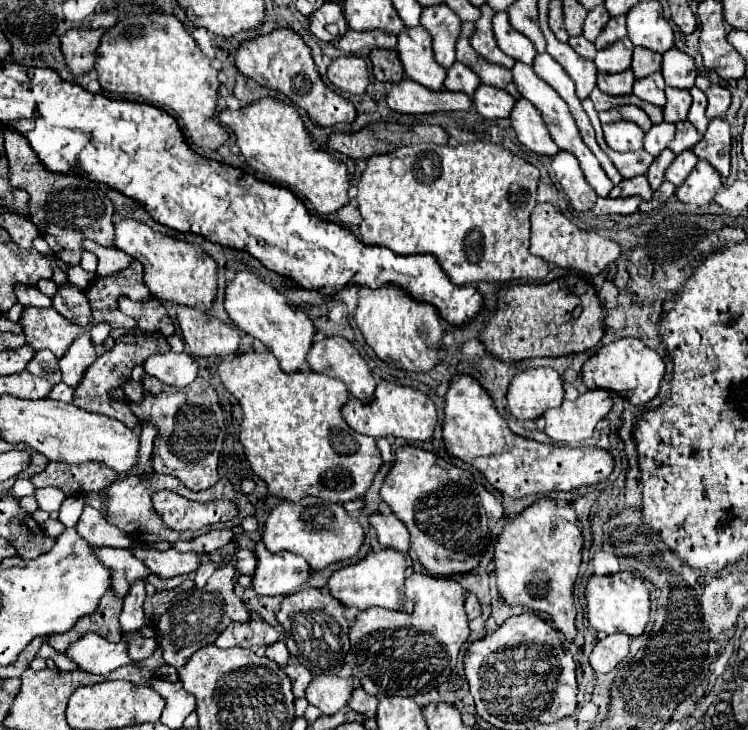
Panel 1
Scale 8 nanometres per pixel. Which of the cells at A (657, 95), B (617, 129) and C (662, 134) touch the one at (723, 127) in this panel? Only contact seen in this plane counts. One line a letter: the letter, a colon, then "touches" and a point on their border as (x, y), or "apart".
A: apart
B: apart
C: apart

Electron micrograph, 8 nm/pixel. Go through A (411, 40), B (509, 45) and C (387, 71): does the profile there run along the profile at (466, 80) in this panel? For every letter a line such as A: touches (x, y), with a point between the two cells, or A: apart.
A: touches (444, 80)
B: apart
C: apart

